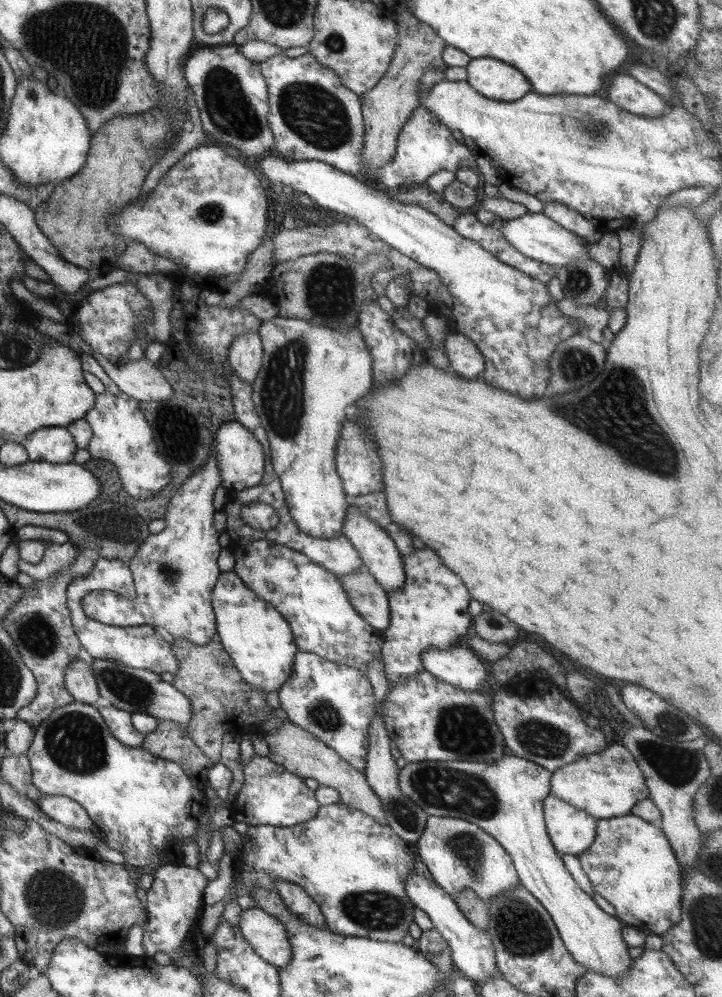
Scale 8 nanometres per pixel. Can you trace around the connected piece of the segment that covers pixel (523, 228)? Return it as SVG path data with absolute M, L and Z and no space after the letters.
M528 212L521 218L503 219L499 228L504 239L522 254L554 268L564 267L574 262L585 262L587 258L590 258L590 242L576 237L576 234L565 230L542 213Z

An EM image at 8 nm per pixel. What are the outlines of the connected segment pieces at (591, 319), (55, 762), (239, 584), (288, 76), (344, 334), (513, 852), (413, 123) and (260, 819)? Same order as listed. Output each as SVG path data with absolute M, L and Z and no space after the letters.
M562 297L558 300L558 309L562 313L578 318L586 324L586 329L581 331L583 336L590 338L596 344L606 344L607 340L604 336L604 328L608 326L610 312L607 307L601 305L578 305L576 301Z
M84 702L56 708L37 726L29 751L32 782L44 795L64 795L80 803L89 815L101 840L126 857L127 864L136 867L154 866L156 848L168 851L176 838L186 841L196 835L198 818L208 800L176 762L157 758L142 748L122 745L110 732L99 710Z
M222 571L212 588L217 639L230 654L241 678L255 690L278 691L292 675L298 647L288 621L269 602L250 590L233 571Z
M276 54L260 63L268 83L267 116L276 145L273 152L286 160L325 162L355 177L365 178L361 160L364 148L364 117L360 96L342 84L340 76L318 62L314 55L290 58Z
M273 317L262 322L257 331L264 349L263 366L252 382L252 400L262 426L268 433L270 450L268 463L280 478L286 502L296 526L314 538L334 538L344 534L344 518L348 512L349 496L336 471L336 443L340 438L343 420L351 408L366 397L372 387L372 355L357 325L327 328L300 319Z
M508 753L495 762L464 762L462 760L407 762L404 768L399 769L398 782L402 794L410 798L412 802L416 802L417 806L420 806L429 816L460 818L480 826L486 833L496 838L512 857L519 882L550 913L560 938L576 962L584 965L588 971L598 972L608 977L618 977L626 973L634 961L629 956L629 946L622 936L623 924L618 917L602 910L590 895L580 889L566 869L562 856L552 845L543 812L543 800L550 795L550 778L552 778L552 771Z
M420 105L416 110L412 110L408 122L402 126L392 161L376 169L373 176L380 184L394 192L396 189L426 185L426 180L440 170L456 172L460 168L470 168L479 172L475 158L476 155L463 140L454 138L452 131L432 111Z
M254 756L243 768L244 784L236 792L234 802L227 810L236 820L248 826L270 825L288 827L313 820L319 814L321 804L316 800L316 791L304 783L300 775L286 771L266 756Z

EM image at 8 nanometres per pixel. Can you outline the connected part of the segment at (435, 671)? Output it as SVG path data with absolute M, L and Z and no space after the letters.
M467 648L424 650L420 664L435 678L459 690L476 691L490 678L488 663Z

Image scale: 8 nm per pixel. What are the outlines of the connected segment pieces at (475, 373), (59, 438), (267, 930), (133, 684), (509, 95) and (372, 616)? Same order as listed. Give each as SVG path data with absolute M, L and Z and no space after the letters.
M451 332L446 336L444 351L450 359L450 368L464 379L480 378L485 372L484 355L470 338Z
M60 426L40 428L28 434L21 445L26 449L29 460L54 464L72 463L78 450L70 431Z
M260 907L242 910L239 929L244 939L264 961L284 968L292 961L292 945L286 925Z
M91 658L90 665L94 669L99 694L110 702L111 706L126 710L131 714L140 712L148 714L160 721L173 721L186 729L191 722L193 709L191 701L182 692L152 671L137 669L112 660Z
M472 58L466 70L465 81L492 100L516 102L532 91L524 74L496 58Z
M362 566L354 574L339 578L348 593L348 601L352 603L364 621L380 630L388 628L390 624L388 593L370 574L368 568Z

